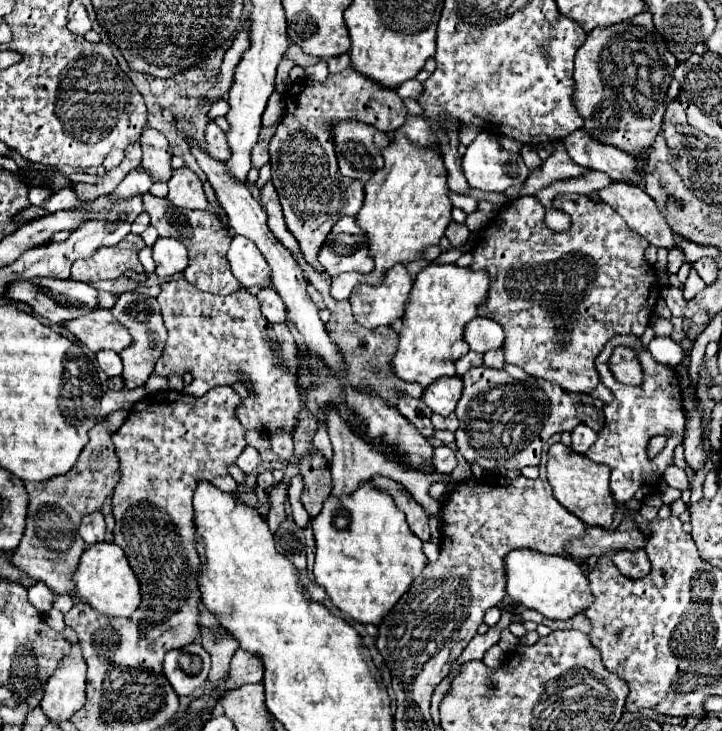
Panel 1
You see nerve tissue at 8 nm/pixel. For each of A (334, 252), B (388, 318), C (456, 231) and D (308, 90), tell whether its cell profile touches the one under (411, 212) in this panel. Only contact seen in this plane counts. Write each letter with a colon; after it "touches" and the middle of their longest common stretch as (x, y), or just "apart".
A: touches (367, 251)
B: touches (375, 285)
C: touches (446, 227)
D: touches (363, 200)

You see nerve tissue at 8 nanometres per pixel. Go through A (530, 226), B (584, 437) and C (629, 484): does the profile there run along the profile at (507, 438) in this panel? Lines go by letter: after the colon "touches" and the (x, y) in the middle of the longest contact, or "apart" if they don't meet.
A: touches (556, 384)
B: touches (586, 424)
C: touches (603, 419)

